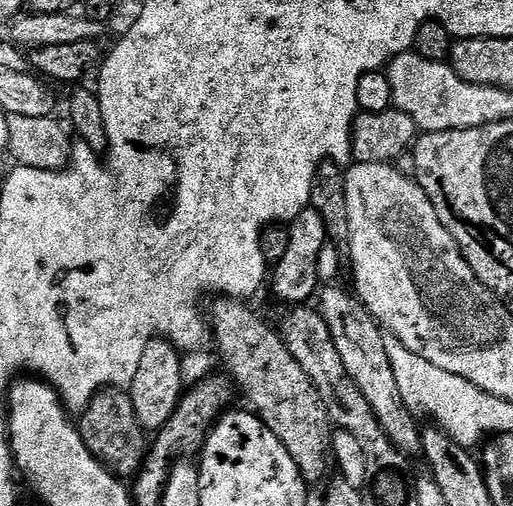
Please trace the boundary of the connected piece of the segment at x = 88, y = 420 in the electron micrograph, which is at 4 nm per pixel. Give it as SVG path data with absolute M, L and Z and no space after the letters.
M113 387L95 393L83 413L79 414L78 428L90 455L94 455L102 467L121 479L135 478L146 456L146 430L138 423L138 415L134 415L131 392Z

